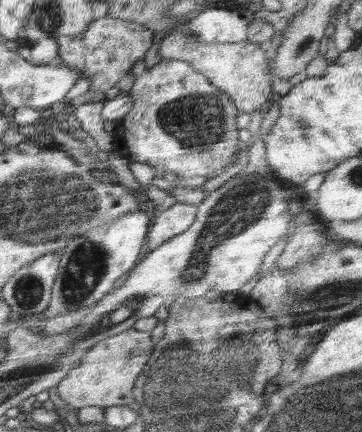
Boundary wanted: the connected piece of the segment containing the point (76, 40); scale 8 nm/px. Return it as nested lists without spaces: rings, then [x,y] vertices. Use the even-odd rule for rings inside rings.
[[[105,16],[93,20],[83,35],[58,36],[57,58],[65,65],[79,69],[83,78],[91,80],[88,93],[105,93],[115,87],[126,72],[132,70],[137,60],[145,58],[147,50],[152,46],[152,36],[153,32],[142,24]]]

